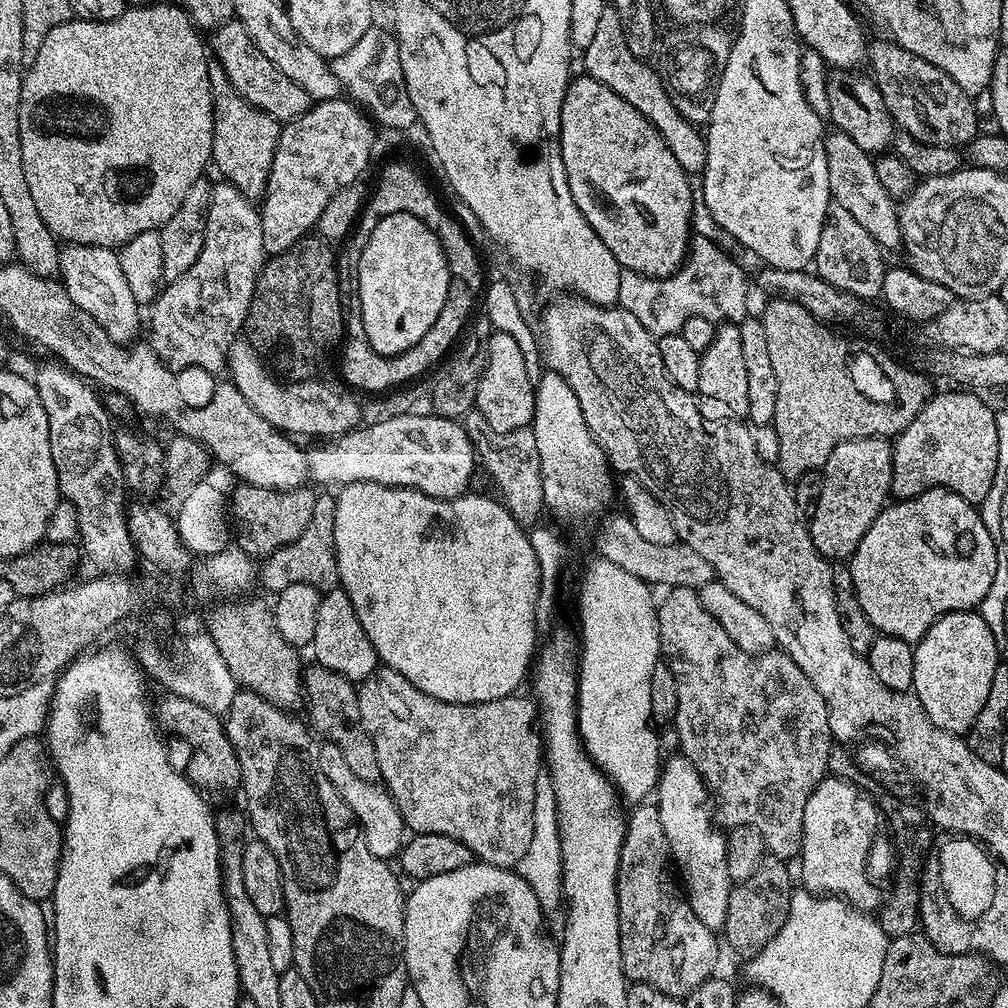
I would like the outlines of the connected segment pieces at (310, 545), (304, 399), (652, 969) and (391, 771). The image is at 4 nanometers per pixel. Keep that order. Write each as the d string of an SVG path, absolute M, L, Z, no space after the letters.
M323 494L316 497L316 509L313 518L303 530L300 537L274 550L268 556L263 557L258 568L258 580L265 584L272 594L286 590L294 582L306 582L314 586L321 594L330 588L337 587L340 582L338 574L338 558L334 546L334 514L336 513L336 497Z
M237 338L229 348L226 372L229 372L230 382L264 416L266 421L282 433L292 438L298 436L320 436L316 438L335 438L344 436L361 427L360 400L348 384L335 380L320 380L313 378L299 382L281 382L266 367L256 347L247 339Z
M641 802L631 811L626 816L616 879L622 967L629 981L649 984L654 990L662 990L662 994L683 998L702 982L713 979L712 971L720 956L717 933L698 922L674 879L666 834L662 834L662 818L658 818L655 803Z
M387 666L377 667L375 672L371 672L362 681L356 693L358 710L374 742L374 754L378 754L380 780L394 798L405 825L413 833L442 834L446 838L454 838L466 845L473 857L482 864L515 869L516 864L522 862L522 857L530 846L530 837L534 834L534 782L538 782L538 778L542 775L542 736L538 731L538 708L533 697L520 695L513 694L506 698L494 698L494 702L474 702L473 704L442 702L438 698L430 698L430 694L418 690L414 682L410 682L405 676Z

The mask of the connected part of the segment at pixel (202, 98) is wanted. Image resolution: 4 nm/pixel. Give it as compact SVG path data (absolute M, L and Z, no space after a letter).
M174 2L168 4L144 4L141 8L125 7L124 12L118 18L113 20L82 20L73 18L67 20L62 26L54 26L54 30L50 30L50 34L46 34L46 38L42 42L40 48L35 49L33 58L27 65L24 73L24 81L22 82L22 94L20 95L20 141L22 142L22 170L26 170L26 186L30 186L30 195L34 197L34 206L38 206L38 214L42 214L42 222L46 222L46 226L61 241L69 244L97 244L100 247L108 247L118 250L126 242L130 242L130 238L142 234L146 230L159 230L163 228L166 222L170 222L170 218L174 218L174 214L178 210L178 206L182 206L182 202L186 198L186 194L190 194L190 186L194 186L194 182L198 182L205 175L204 171L210 168L212 158L212 139L214 138L214 110L212 109L212 87L210 86L210 78L208 77L208 65L210 63L209 53L206 51L206 44L200 41L201 33L195 24L192 23L191 16L184 9L179 8Z

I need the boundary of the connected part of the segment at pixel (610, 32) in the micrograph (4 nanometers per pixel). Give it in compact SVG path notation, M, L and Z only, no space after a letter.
M611 6L602 10L602 19L598 21L598 27L594 33L594 39L590 46L583 49L583 71L594 77L602 86L610 86L618 98L626 98L634 110L638 110L650 123L656 127L658 134L666 142L670 154L678 158L678 166L689 174L703 173L708 157L708 141L705 133L697 125L688 121L684 115L670 102L670 98L664 89L664 82L655 67L652 68L643 59L630 54L630 50L624 41L622 26L616 21L616 11Z

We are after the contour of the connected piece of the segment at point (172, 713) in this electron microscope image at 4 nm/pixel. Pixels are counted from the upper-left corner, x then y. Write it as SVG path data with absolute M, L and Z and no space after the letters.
M173 694L161 696L161 700L155 701L154 704L157 725L165 733L168 731L173 732L176 736L181 736L196 751L196 760L204 767L205 789L203 788L203 791L208 793L216 792L219 788L239 789L241 787L240 763L236 757L234 746L224 729L224 720L219 715L206 710L204 706L200 706L197 702L192 702L188 698Z

